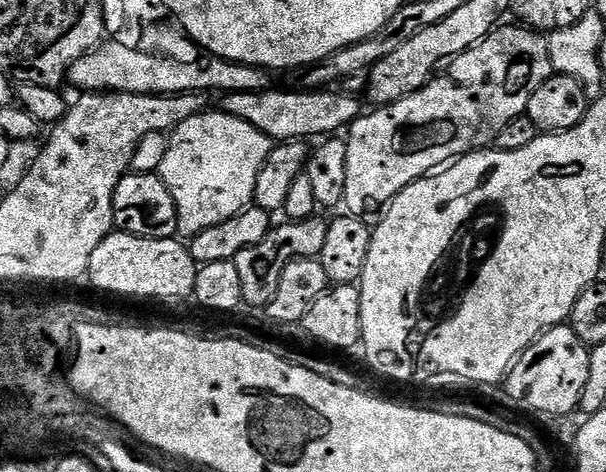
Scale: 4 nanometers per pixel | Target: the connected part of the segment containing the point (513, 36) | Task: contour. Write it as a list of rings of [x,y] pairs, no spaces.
[[[501,25],[496,30],[490,32],[486,38],[478,45],[474,45],[468,51],[464,51],[457,55],[455,59],[447,64],[448,72],[437,74],[429,79],[428,84],[420,91],[410,93],[410,97],[402,97],[402,101],[392,104],[390,107],[376,107],[372,112],[361,114],[359,119],[353,121],[351,127],[346,131],[346,193],[344,194],[343,206],[346,208],[347,214],[357,217],[375,216],[377,212],[386,205],[386,195],[391,199],[402,189],[406,189],[414,180],[423,179],[435,172],[437,169],[443,168],[445,165],[451,164],[460,158],[461,155],[468,155],[471,151],[479,151],[487,148],[489,145],[495,144],[498,133],[502,133],[505,125],[510,125],[510,121],[514,121],[514,117],[525,114],[528,110],[528,102],[530,97],[534,97],[534,93],[545,83],[553,74],[552,62],[550,61],[550,53],[548,52],[548,40],[543,34],[534,30],[529,30],[523,25],[513,25],[507,27]]]

